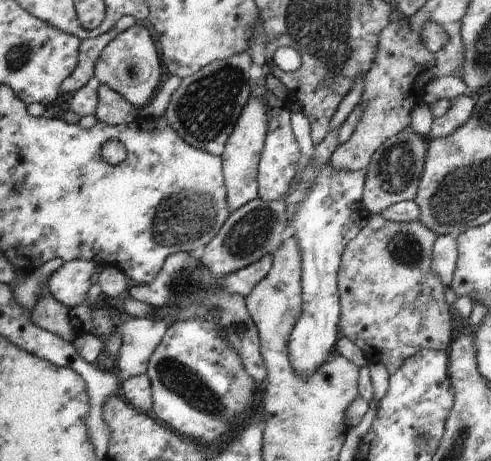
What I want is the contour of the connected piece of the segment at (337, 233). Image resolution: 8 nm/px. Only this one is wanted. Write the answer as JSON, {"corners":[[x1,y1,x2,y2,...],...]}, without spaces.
{"corners":[[329,162,318,169,308,195,296,207,292,217,291,234,296,239,302,257,302,313,292,330,287,346,292,369,308,379,334,354,339,338,341,305,337,288,338,269,347,243,350,243,373,216,362,203,366,169,336,171]]}

